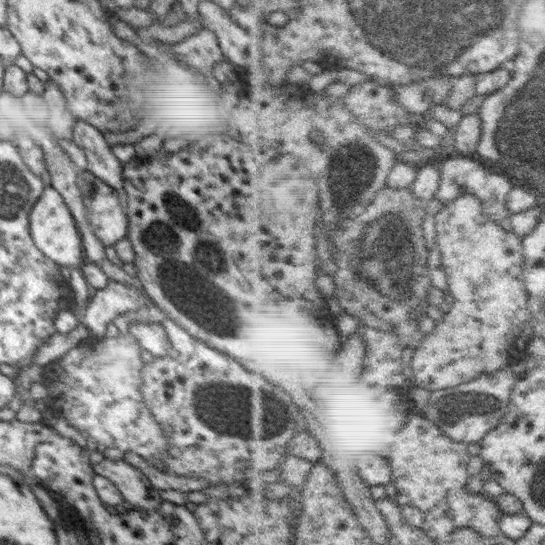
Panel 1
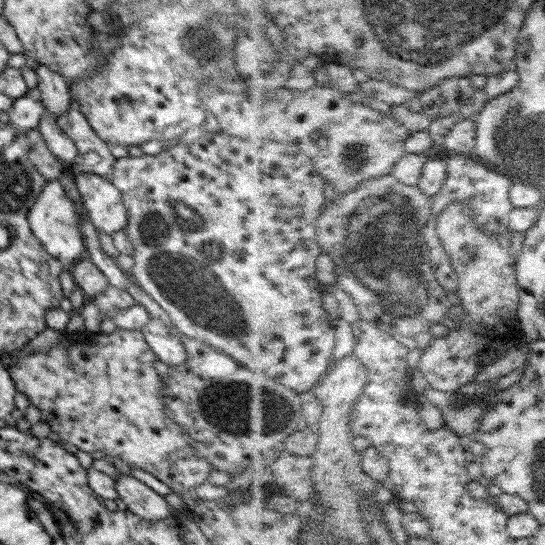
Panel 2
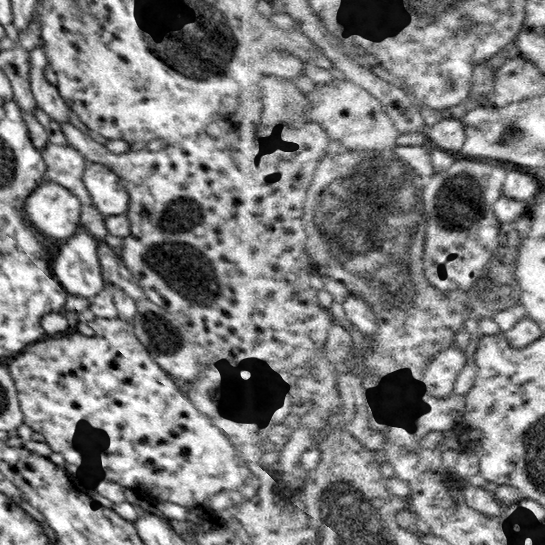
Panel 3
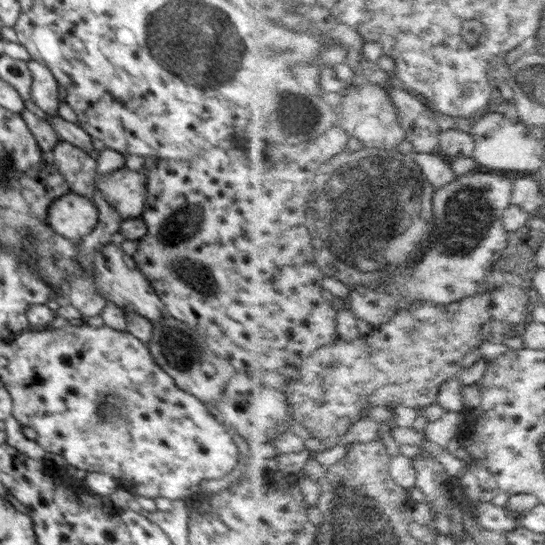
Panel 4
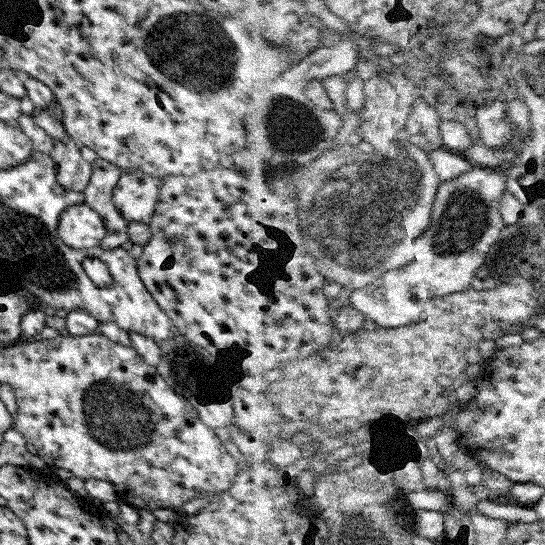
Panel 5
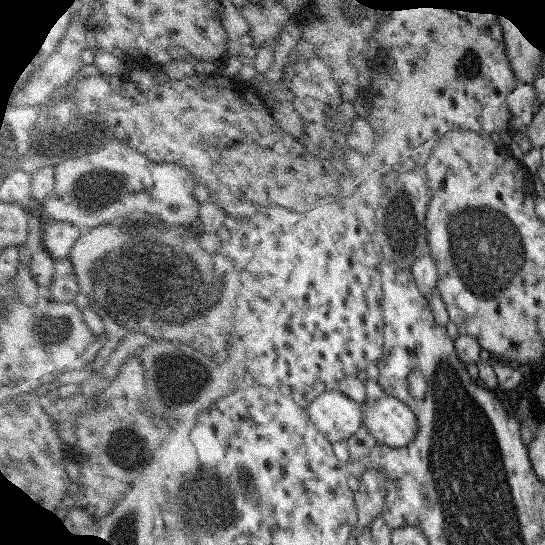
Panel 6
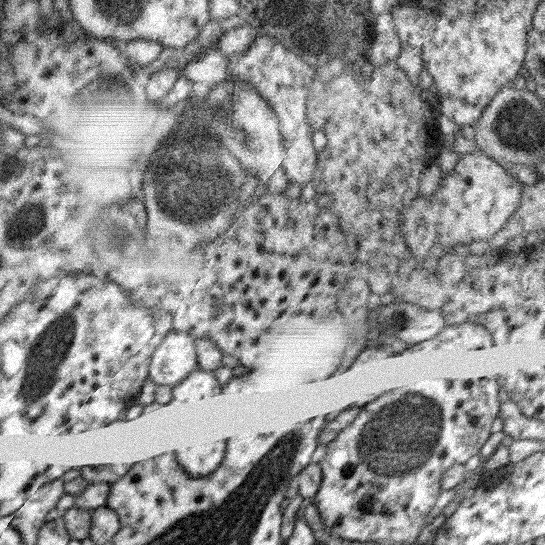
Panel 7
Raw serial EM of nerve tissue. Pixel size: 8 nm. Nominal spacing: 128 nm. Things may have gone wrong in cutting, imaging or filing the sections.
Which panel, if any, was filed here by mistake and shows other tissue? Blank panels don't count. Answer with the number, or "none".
none

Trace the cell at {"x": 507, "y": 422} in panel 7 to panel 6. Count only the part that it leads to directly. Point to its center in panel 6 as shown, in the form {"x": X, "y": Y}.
{"x": 544, "y": 123}

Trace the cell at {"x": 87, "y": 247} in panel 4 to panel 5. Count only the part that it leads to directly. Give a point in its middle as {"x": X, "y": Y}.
{"x": 98, "y": 195}

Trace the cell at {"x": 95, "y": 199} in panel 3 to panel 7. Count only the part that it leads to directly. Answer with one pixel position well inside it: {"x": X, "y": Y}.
{"x": 175, "y": 359}

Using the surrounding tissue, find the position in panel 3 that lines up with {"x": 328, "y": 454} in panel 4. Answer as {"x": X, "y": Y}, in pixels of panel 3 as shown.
{"x": 320, "y": 446}

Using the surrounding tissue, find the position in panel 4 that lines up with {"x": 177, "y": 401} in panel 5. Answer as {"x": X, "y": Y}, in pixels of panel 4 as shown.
{"x": 177, "y": 391}

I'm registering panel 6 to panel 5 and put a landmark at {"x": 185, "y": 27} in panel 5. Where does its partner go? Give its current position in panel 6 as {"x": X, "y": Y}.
{"x": 197, "y": 522}

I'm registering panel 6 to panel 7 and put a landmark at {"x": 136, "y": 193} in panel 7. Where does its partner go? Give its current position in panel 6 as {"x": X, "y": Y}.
{"x": 158, "y": 339}

